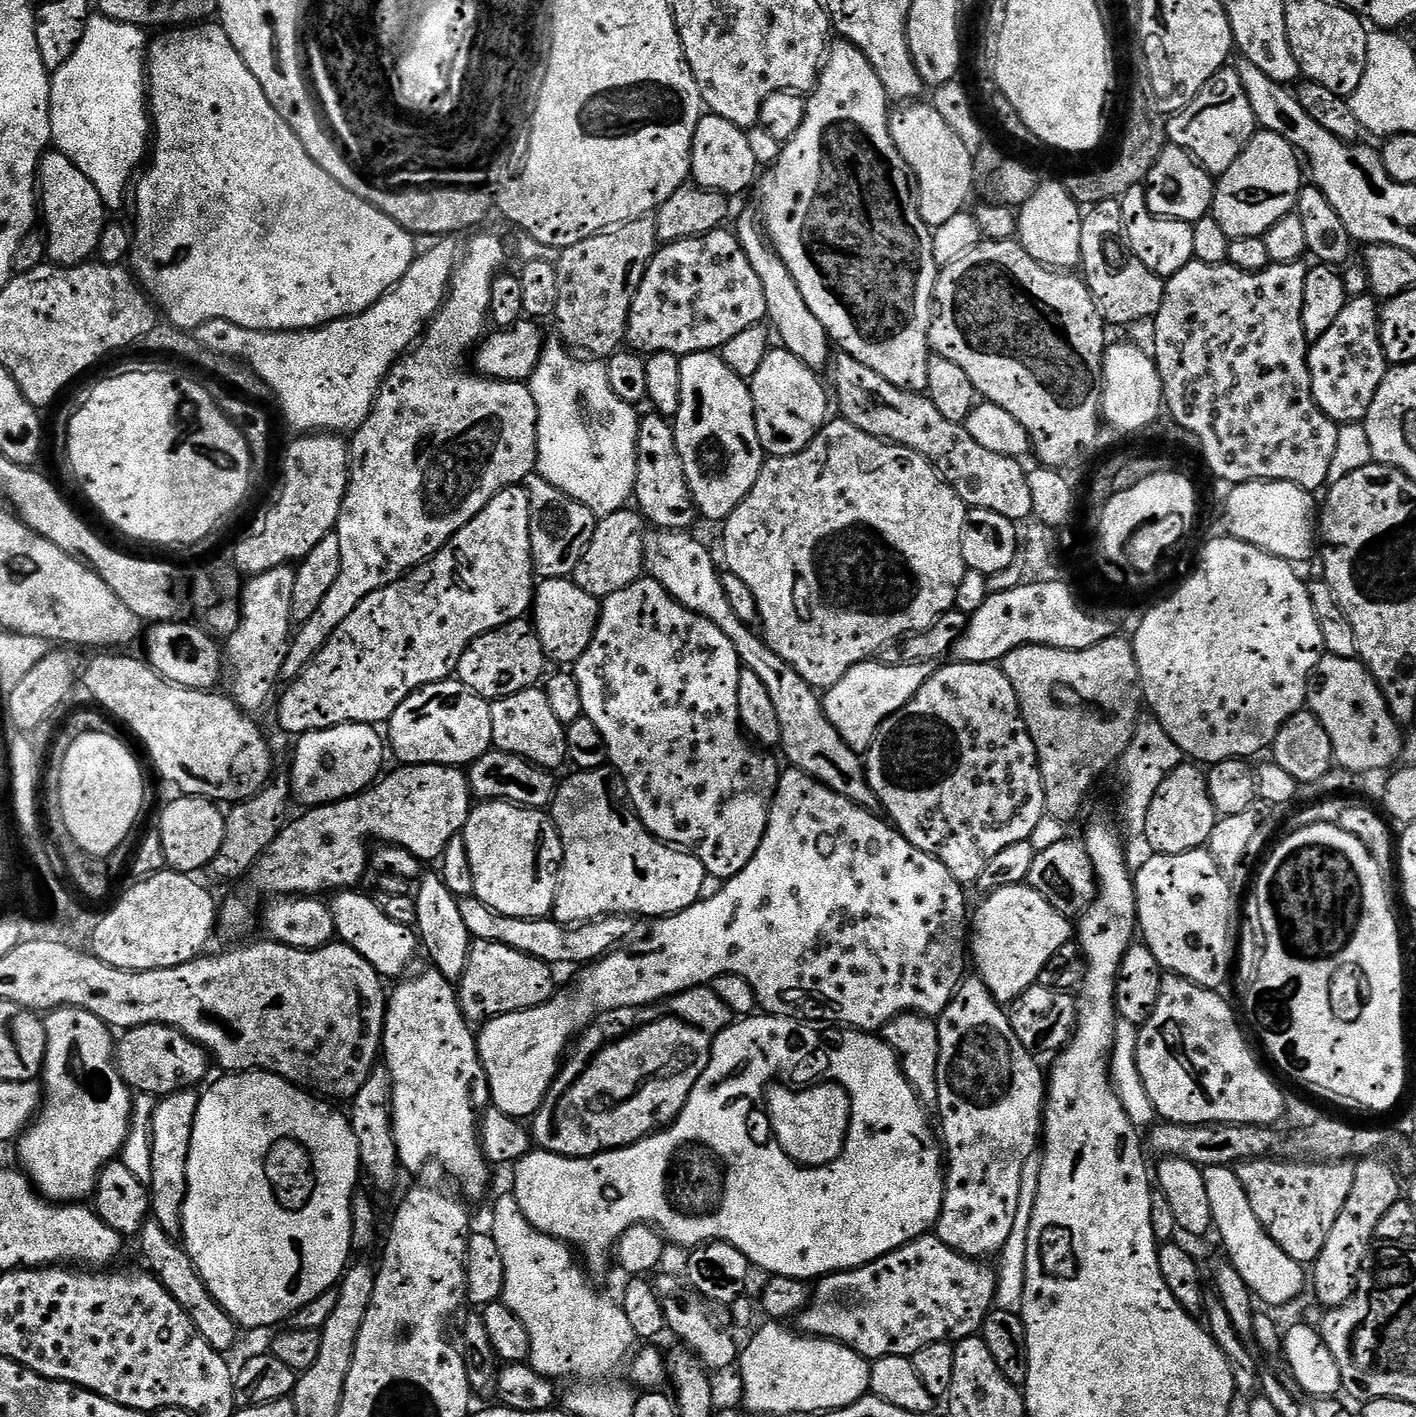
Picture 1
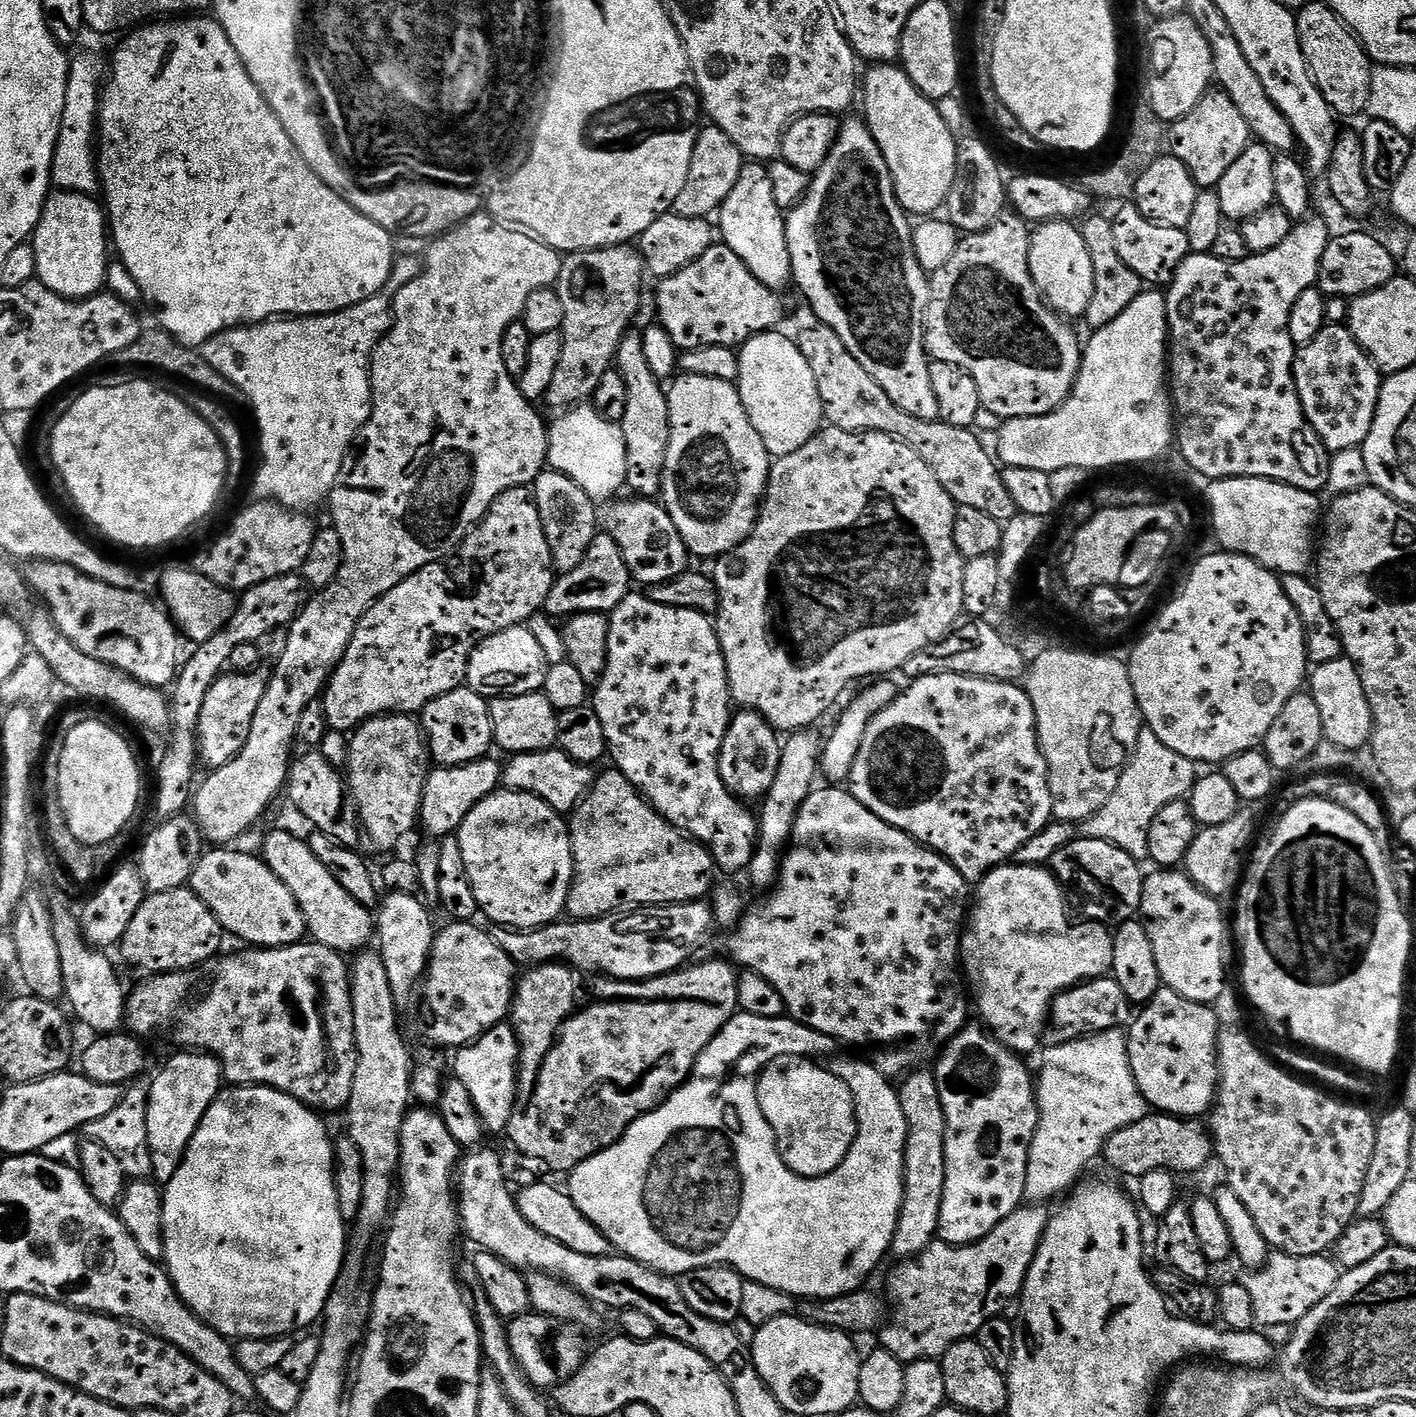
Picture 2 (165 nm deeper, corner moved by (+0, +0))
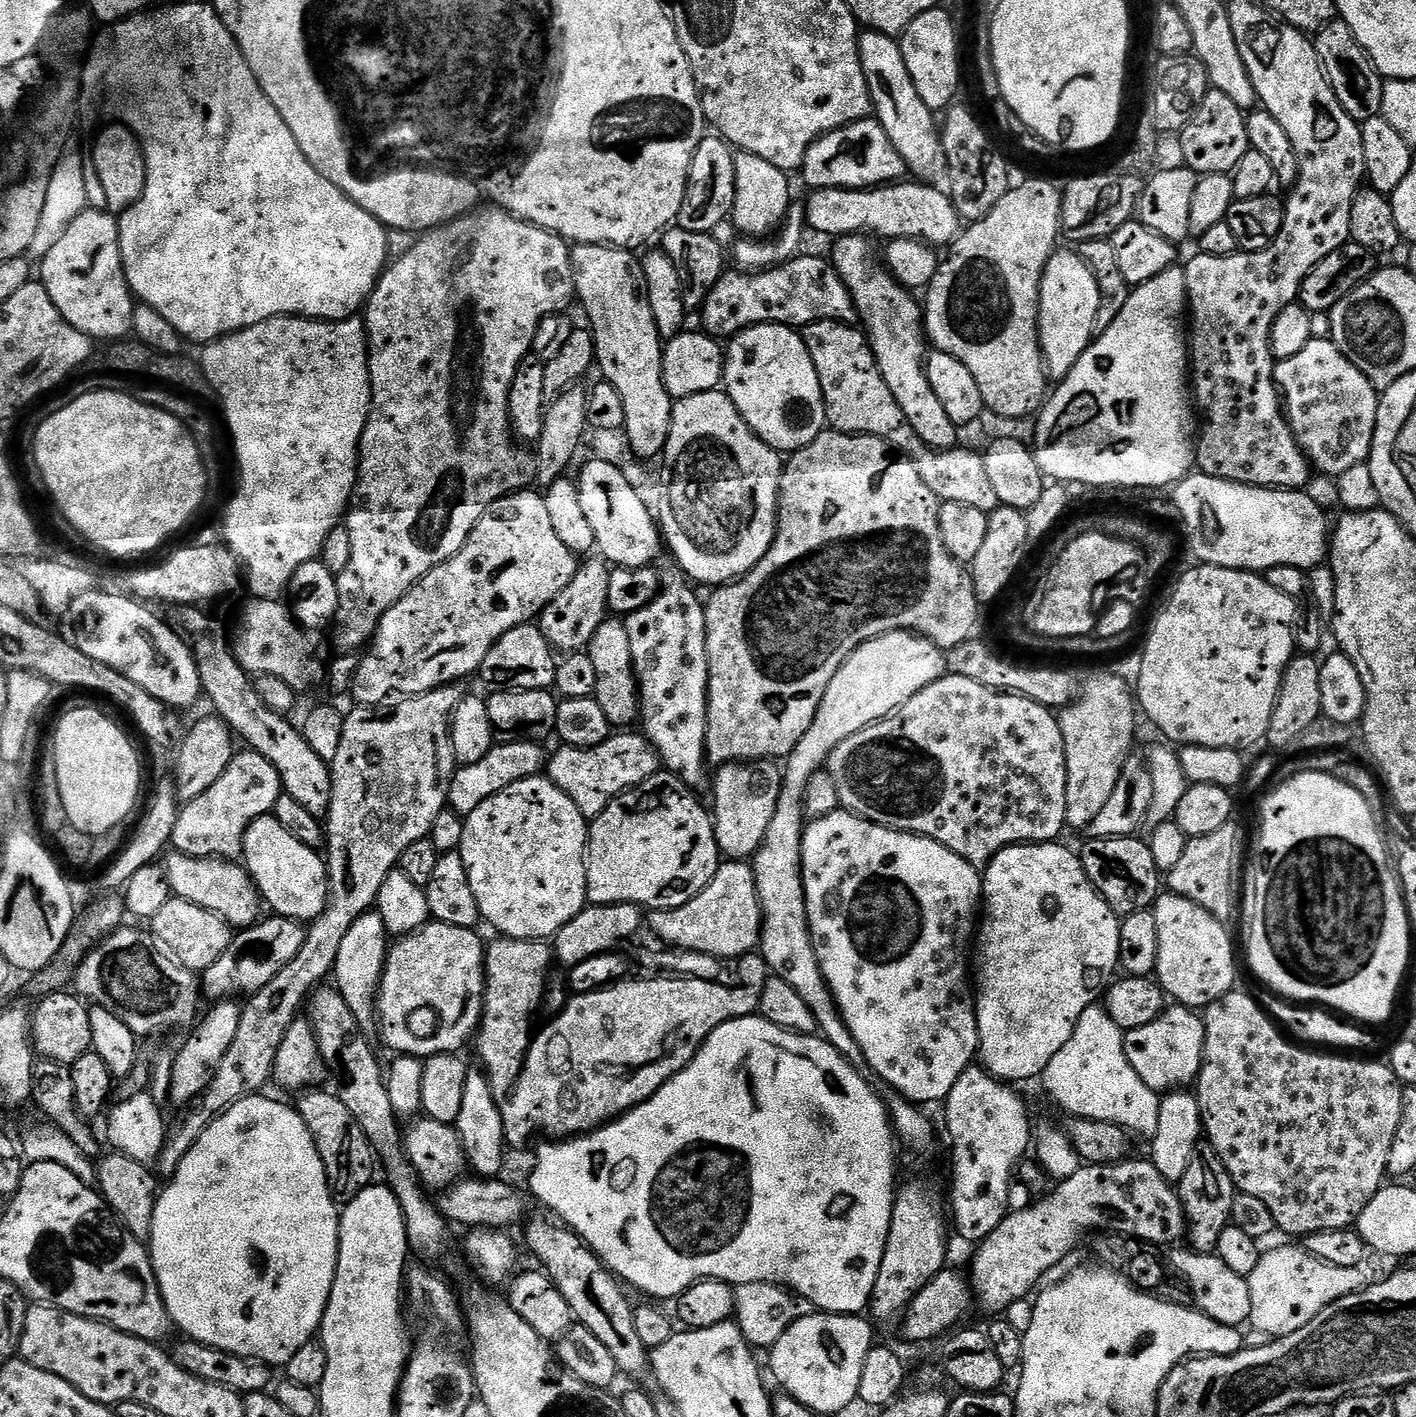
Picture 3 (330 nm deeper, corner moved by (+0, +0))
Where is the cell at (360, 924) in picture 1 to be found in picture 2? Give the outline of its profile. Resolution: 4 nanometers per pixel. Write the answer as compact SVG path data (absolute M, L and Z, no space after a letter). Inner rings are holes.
M272 832L264 840L262 858L268 863L270 870L274 870L274 874L282 878L286 886L290 886L290 894L294 894L308 923L308 936L315 943L341 954L359 953L371 945L368 943L373 943L373 913L358 906L358 902L354 902L354 898L350 898L350 894L346 894L342 886L338 886L330 870L326 870L326 866L322 866L318 858L314 858L307 839L296 840L292 832Z

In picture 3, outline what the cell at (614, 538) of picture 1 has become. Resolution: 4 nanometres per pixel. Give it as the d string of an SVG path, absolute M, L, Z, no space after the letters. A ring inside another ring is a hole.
M603 559L588 560L579 565L570 578L570 586L554 597L538 617L538 626L548 645L557 653L582 652L594 638L598 626L609 615L607 591L610 590L610 568Z

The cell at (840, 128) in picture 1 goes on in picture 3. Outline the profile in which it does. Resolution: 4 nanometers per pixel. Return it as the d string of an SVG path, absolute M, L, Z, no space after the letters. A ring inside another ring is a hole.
M860 234L839 237L835 241L836 249L830 255L830 263L848 287L859 323L868 338L868 345L878 362L882 378L890 394L894 394L898 406L902 406L906 422L914 426L914 434L918 434L918 438L922 438L928 448L943 450L957 447L957 426L950 422L946 410L942 410L942 402L938 402L934 390L930 390L930 382L924 373L926 333L921 305L912 297L915 295L909 289L903 288L893 278L883 263L872 264L872 248L864 240L867 239Z

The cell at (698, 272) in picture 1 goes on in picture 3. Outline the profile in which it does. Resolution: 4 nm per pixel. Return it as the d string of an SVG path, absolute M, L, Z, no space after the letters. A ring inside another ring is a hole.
M797 254L774 268L762 272L728 270L708 290L698 315L704 319L705 333L713 337L731 338L755 324L784 324L799 329L816 320L839 320L855 325L858 317L852 296L842 278L827 259Z

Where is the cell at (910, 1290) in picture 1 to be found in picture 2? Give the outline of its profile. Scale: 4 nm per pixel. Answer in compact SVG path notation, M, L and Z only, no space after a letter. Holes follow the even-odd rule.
M1022 1206L1010 1214L1010 1218L998 1222L998 1226L994 1226L994 1230L978 1242L961 1245L934 1242L915 1258L901 1259L897 1263L900 1265L888 1276L886 1300L890 1305L890 1315L884 1327L879 1329L879 1343L907 1366L915 1360L940 1360L944 1352L954 1346L954 1342L975 1337L983 1323L992 1317L999 1317L1004 1307L1023 1293L1049 1215L1047 1207Z

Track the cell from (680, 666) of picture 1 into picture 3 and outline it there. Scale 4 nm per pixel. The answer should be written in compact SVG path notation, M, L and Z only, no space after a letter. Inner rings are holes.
M663 585L654 602L642 606L642 610L631 612L624 620L626 634L630 634L630 658L636 671L636 682L640 685L639 727L660 756L661 765L680 777L682 783L693 790L707 785L710 780L710 765L706 759L706 722L708 721L708 655L706 654L705 605L690 589L689 585Z

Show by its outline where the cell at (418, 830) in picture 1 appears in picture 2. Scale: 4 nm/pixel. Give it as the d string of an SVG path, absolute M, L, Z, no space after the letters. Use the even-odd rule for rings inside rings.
M485 758L459 766L436 766L424 777L424 793L420 806L419 827L429 832L429 837L443 838L459 833L462 822L478 802L497 791L502 784L501 761Z

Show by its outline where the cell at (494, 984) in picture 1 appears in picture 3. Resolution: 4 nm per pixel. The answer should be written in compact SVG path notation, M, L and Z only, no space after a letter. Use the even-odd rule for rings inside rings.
M429 922L421 926L418 930L414 930L409 936L399 937L399 939L389 947L388 957L384 963L384 973L380 978L380 993L376 996L376 1014L378 1017L380 1036L384 1039L385 1046L392 1051L392 1054L418 1056L421 1058L437 1056L443 1052L456 1054L461 1051L459 1048L462 1047L467 1040L469 1043L469 1041L473 1039L474 1033L480 1024L480 1017L484 1012L484 953L486 951L486 944L480 941L478 933L479 931L471 928Z

